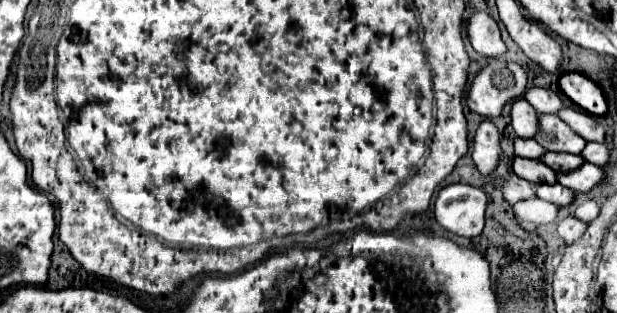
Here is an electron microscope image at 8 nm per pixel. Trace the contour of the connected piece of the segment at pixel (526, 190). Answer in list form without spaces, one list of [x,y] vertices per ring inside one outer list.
[[[510,174],[506,178],[506,182],[502,184],[502,194],[504,194],[504,200],[508,204],[516,204],[518,200],[534,196],[534,186],[530,182],[526,182],[526,180]]]

